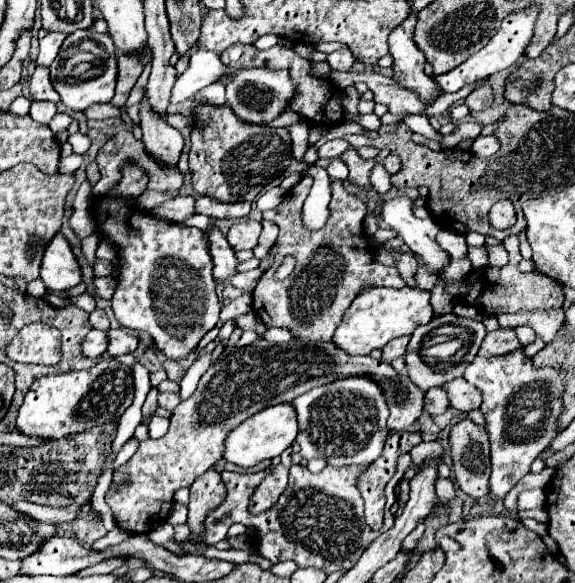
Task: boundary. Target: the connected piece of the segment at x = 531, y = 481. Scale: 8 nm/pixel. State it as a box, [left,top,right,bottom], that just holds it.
[508,468,554,512]

